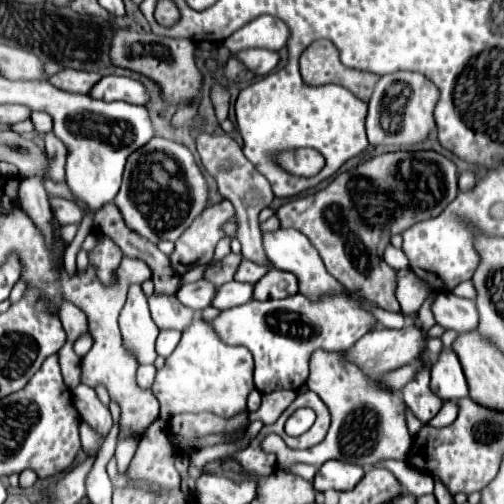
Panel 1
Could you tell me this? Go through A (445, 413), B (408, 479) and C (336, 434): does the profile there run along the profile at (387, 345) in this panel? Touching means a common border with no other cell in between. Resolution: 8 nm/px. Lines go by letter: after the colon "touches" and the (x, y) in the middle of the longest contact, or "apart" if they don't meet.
A: apart
B: apart
C: touches (359, 368)

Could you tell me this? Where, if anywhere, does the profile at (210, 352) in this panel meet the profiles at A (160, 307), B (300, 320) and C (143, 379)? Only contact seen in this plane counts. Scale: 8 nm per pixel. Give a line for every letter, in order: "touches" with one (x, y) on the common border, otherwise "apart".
A: touches (190, 324)
B: touches (236, 345)
C: touches (154, 379)

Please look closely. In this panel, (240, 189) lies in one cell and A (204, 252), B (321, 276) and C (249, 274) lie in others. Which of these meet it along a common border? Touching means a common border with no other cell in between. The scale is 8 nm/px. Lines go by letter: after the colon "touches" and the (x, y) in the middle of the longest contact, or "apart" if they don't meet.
A: touches (232, 205)
B: touches (265, 252)
C: touches (256, 263)

